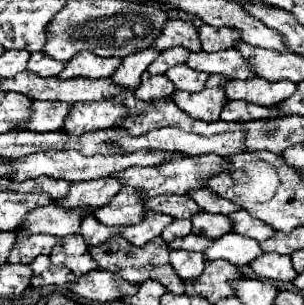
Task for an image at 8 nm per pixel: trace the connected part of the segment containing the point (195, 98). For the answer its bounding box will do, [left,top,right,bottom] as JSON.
[171,75,227,121]

